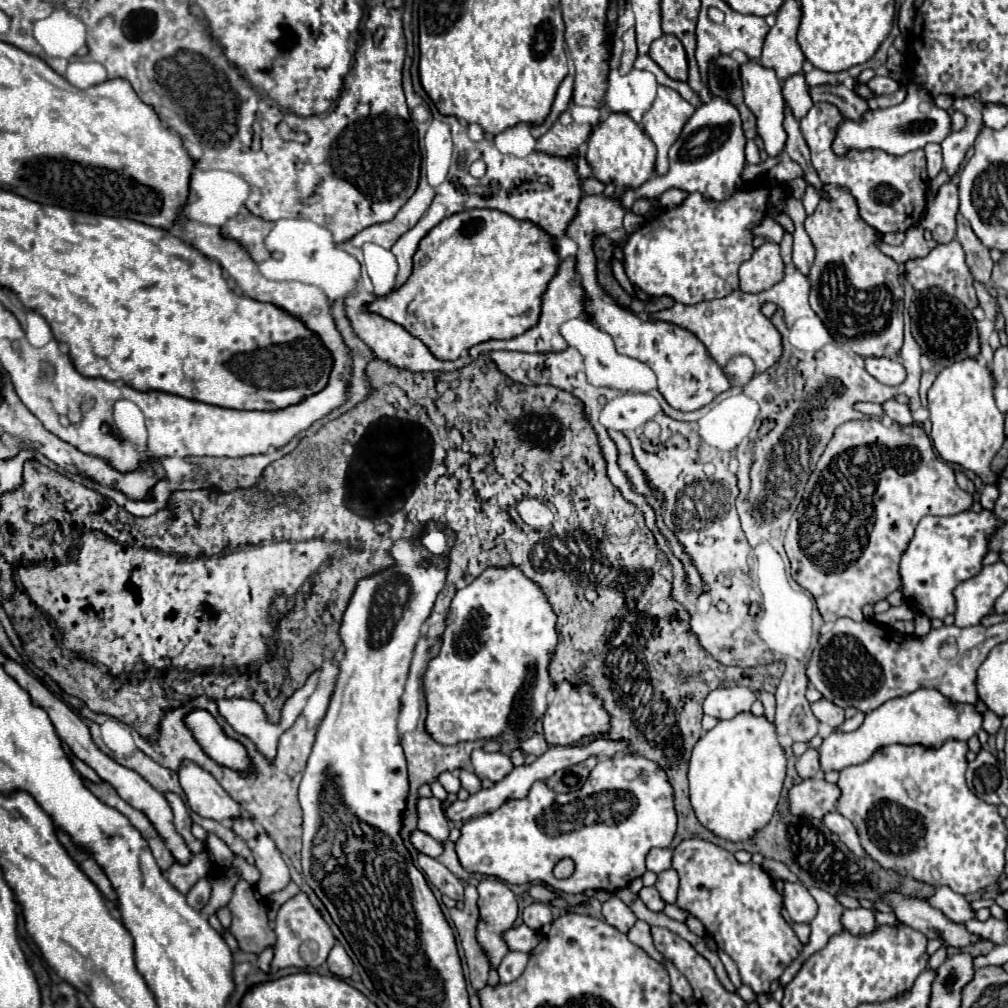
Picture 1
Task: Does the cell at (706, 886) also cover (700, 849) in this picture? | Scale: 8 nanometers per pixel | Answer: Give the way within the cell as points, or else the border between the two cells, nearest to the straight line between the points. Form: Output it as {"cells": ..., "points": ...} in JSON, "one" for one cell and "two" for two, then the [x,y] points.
{"cells":"one","points":[[706,868]]}

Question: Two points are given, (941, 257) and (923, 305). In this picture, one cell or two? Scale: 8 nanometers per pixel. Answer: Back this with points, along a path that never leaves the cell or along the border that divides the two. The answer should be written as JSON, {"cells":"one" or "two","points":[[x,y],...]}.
{"cells":"two","points":[[914,292],[937,286],[942,288],[946,294],[959,298],[960,302],[963,302],[971,310]]}

